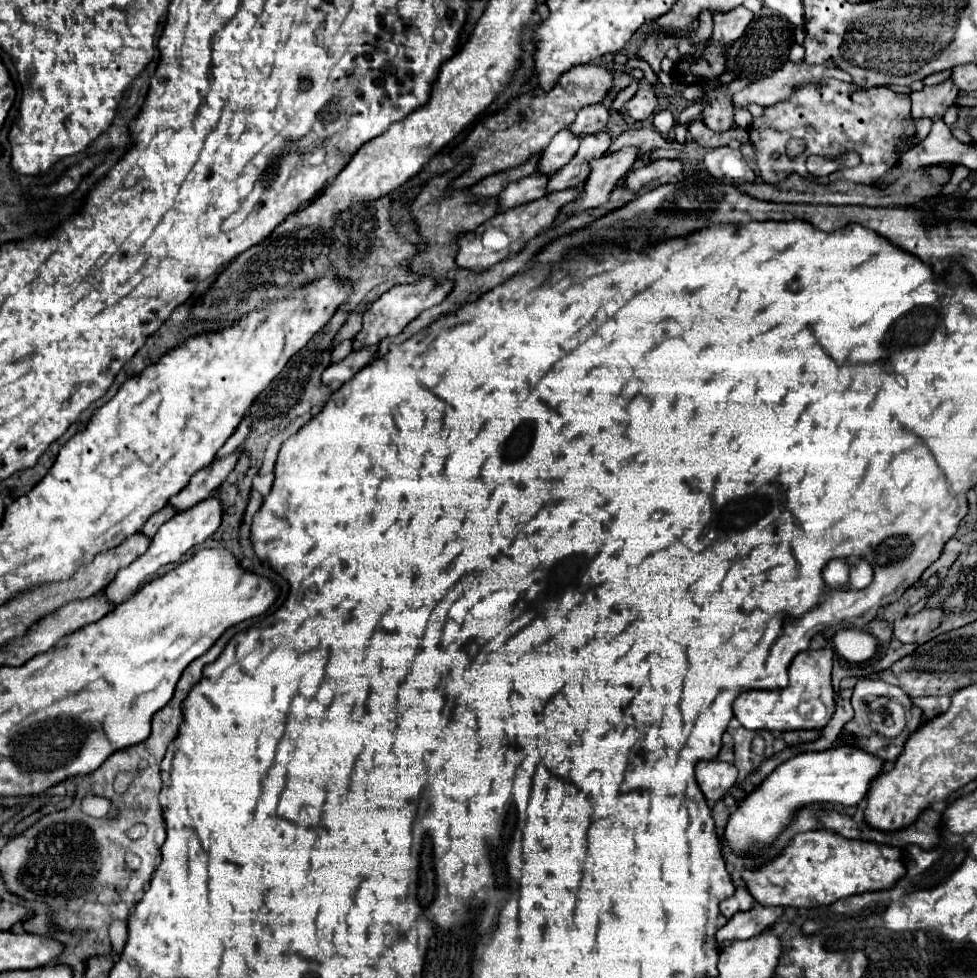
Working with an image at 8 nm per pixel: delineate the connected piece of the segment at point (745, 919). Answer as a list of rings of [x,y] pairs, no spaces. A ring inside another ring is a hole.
[[[754,904],[752,910],[734,914],[728,920],[728,924],[718,930],[718,934],[716,934],[718,944],[726,946],[734,940],[748,940],[756,934],[762,934],[764,930],[768,930],[782,916],[782,912],[784,912],[782,906]]]

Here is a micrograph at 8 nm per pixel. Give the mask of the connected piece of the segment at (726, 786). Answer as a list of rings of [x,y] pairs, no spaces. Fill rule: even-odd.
[[[702,760],[696,764],[696,780],[706,800],[718,802],[726,796],[726,792],[736,784],[738,770],[734,764],[720,760]]]

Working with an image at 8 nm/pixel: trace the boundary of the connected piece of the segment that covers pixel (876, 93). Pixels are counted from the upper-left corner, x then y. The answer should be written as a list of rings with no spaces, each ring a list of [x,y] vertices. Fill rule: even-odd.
[[[828,78],[794,90],[788,102],[776,102],[774,106],[764,108],[762,118],[754,118],[748,134],[756,152],[760,174],[770,184],[784,180],[790,172],[798,172],[798,164],[804,164],[810,154],[838,156],[850,150],[862,156],[862,168],[866,168],[868,174],[862,176],[860,182],[874,184],[882,174],[898,164],[902,154],[900,146],[912,142],[916,126],[910,118],[908,94],[892,92],[886,86],[862,90],[854,84]],[[790,138],[806,140],[806,150],[796,160],[786,156],[786,142]],[[774,154],[778,154],[778,158],[774,158]]]

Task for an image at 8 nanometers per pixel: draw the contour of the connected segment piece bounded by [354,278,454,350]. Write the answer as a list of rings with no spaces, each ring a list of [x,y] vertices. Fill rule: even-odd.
[[[424,278],[412,284],[402,284],[402,286],[394,286],[392,290],[388,290],[386,294],[382,294],[372,306],[370,310],[364,314],[364,324],[362,330],[356,334],[354,338],[354,350],[360,350],[364,344],[378,344],[382,338],[386,336],[396,336],[400,334],[408,322],[412,322],[422,310],[440,304],[452,290],[454,282],[446,280],[446,282],[434,282],[432,278]]]

